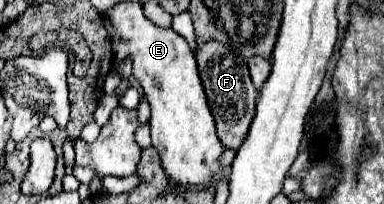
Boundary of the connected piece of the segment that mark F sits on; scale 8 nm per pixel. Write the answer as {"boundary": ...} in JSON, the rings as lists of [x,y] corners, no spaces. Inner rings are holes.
{"boundary":[[[206,42],[198,46],[196,52],[198,70],[202,76],[202,84],[206,88],[208,104],[212,110],[212,116],[216,120],[216,134],[224,148],[238,150],[244,142],[244,134],[248,134],[248,126],[252,122],[252,114],[256,114],[256,88],[252,86],[246,60],[238,54],[232,54],[226,46],[220,46],[218,42]]]}

